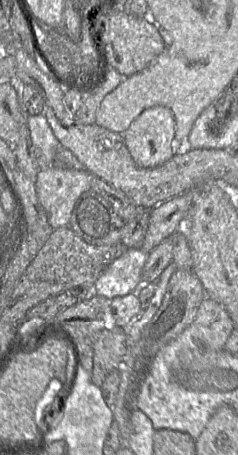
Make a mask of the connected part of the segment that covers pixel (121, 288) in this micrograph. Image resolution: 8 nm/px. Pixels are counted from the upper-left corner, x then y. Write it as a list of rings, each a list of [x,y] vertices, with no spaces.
[[[124,249],[96,280],[92,293],[112,300],[140,289],[141,274],[148,255],[142,249]]]

